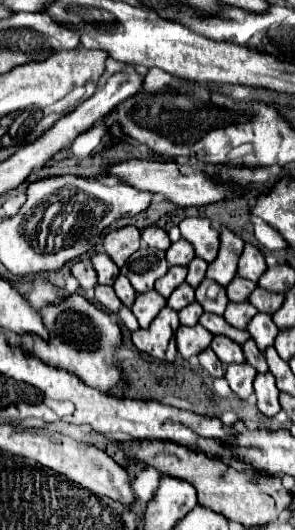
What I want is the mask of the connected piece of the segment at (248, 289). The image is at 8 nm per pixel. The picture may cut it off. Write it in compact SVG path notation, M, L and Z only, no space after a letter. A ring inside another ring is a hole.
M237 276L237 278L233 278L233 282L225 290L227 290L227 298L231 302L245 302L255 288L257 288L255 282L249 282L249 280Z

